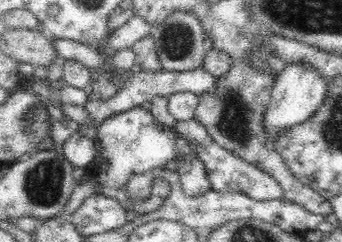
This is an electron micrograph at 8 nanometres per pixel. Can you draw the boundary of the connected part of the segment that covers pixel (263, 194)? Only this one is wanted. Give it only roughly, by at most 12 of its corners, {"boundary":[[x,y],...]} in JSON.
{"boundary":[[194,118],[177,121],[210,189],[282,198],[271,175],[217,146]]}

